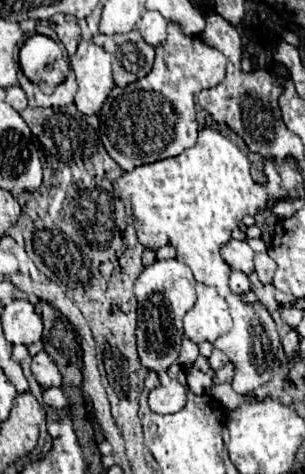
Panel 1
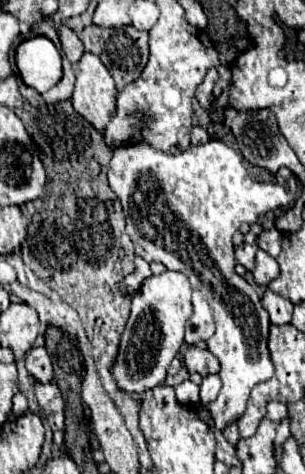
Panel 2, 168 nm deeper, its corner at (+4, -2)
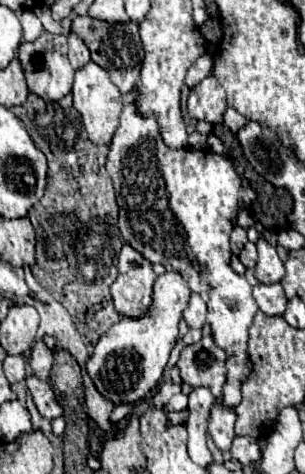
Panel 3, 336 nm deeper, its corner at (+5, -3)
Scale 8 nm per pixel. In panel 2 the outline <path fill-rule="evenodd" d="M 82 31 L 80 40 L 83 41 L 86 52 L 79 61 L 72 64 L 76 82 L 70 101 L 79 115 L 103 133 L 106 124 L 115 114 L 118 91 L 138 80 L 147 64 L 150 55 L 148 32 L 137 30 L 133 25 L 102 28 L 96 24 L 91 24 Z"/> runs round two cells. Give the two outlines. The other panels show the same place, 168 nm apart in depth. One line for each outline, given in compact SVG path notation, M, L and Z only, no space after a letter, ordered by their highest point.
M91 24L82 31L80 40L83 41L85 51L99 56L113 77L117 91L123 90L127 84L138 80L150 55L148 32L137 30L133 25L122 28L102 28L96 24Z
M84 52L79 61L74 62L76 76L74 91L70 101L73 109L103 133L106 124L116 111L116 90L113 77L99 56Z

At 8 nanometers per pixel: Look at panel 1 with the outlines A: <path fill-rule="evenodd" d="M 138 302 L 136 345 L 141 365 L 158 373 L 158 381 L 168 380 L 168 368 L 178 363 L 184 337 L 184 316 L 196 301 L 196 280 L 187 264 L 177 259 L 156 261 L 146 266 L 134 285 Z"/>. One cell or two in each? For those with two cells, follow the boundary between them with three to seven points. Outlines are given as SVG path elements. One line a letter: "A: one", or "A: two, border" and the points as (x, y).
A: one

